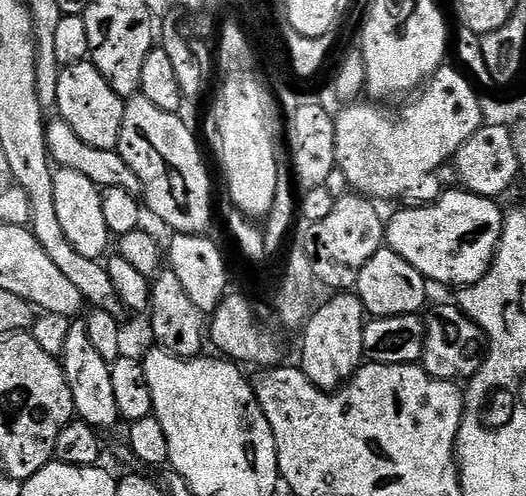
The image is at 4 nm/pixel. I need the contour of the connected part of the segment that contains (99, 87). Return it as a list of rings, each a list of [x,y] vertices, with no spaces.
[[[90,61],[63,67],[60,72],[59,80],[55,83],[58,118],[65,120],[69,129],[73,129],[73,133],[77,133],[85,145],[98,151],[115,151],[119,146],[121,125],[125,117],[124,96],[111,88],[109,81],[105,81],[103,74]]]

